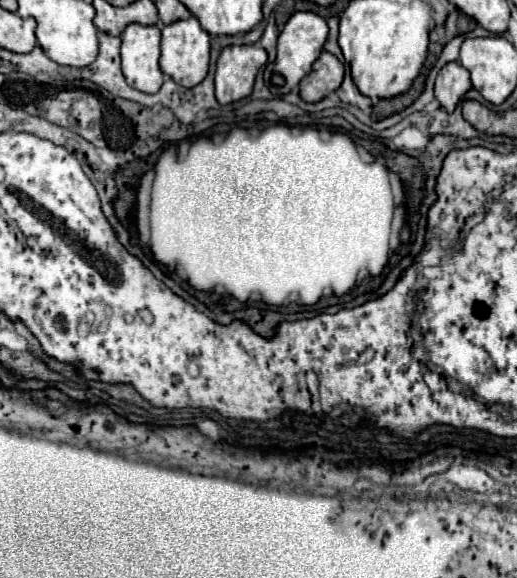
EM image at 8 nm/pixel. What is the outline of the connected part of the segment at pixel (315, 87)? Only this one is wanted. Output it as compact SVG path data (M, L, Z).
M323 52L319 60L315 60L311 74L307 74L299 84L301 98L305 102L319 102L329 92L335 92L341 86L341 80L343 64L331 52Z

